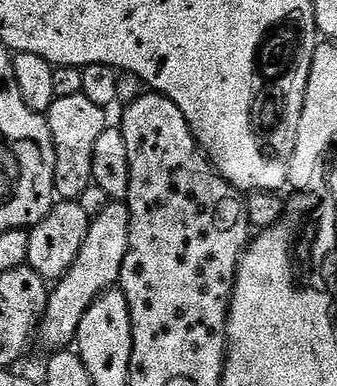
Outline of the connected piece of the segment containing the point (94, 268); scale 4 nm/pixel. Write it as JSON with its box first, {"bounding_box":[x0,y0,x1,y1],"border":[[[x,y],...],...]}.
{"bounding_box":[40,202,130,348],"border":[[[111,202],[104,208],[104,212],[93,215],[90,231],[84,240],[84,244],[80,248],[80,256],[76,256],[76,260],[72,264],[72,268],[64,277],[57,279],[56,285],[50,290],[50,299],[46,305],[46,313],[42,315],[40,323],[40,338],[43,338],[48,345],[54,346],[50,348],[66,348],[77,339],[78,329],[80,328],[80,320],[84,316],[84,312],[88,312],[88,308],[93,302],[111,289],[118,281],[118,274],[122,270],[124,264],[124,256],[128,252],[128,244],[130,243],[130,208],[126,202]]]}

